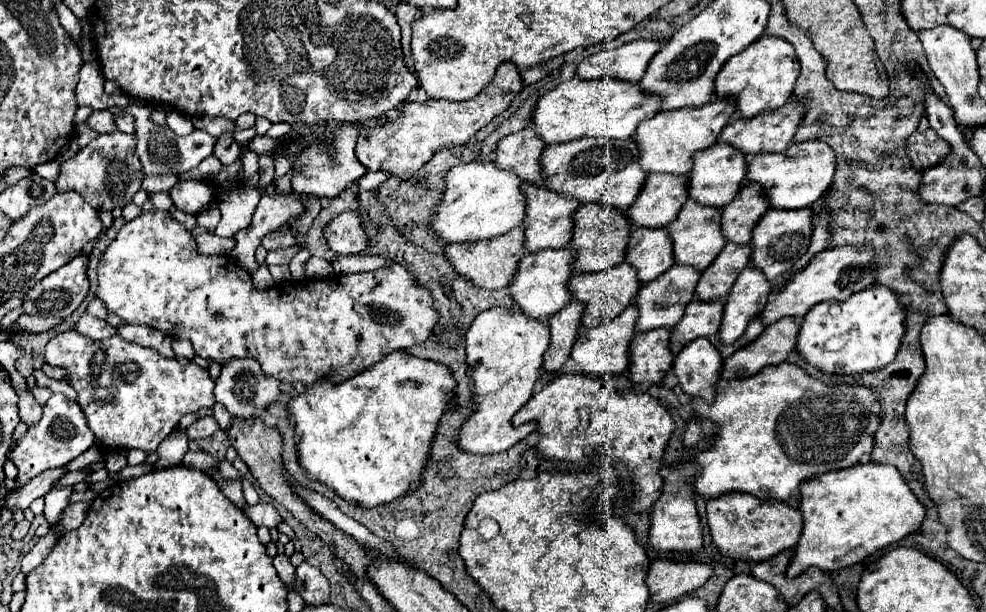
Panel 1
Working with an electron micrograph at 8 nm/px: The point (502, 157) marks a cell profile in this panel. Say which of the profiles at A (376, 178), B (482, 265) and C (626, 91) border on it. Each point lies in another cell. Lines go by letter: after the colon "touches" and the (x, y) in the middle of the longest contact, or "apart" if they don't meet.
A: apart
B: apart
C: touches (538, 134)

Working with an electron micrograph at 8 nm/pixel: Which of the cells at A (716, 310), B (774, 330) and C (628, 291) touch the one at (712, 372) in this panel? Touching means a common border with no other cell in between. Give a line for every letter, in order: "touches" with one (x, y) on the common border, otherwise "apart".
A: touches (692, 340)
B: touches (721, 369)
C: apart

